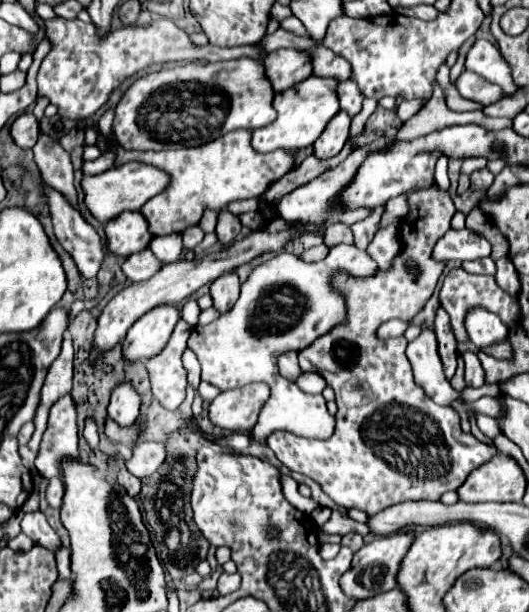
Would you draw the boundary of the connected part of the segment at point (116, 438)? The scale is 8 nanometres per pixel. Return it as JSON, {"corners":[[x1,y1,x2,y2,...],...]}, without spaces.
{"corners":[[107,420,107,426,105,426,105,434,113,440,113,442,119,442,119,444,125,444,129,448,133,448,133,440,137,436,137,428,135,426,129,426,129,428,121,428,121,426,115,426,115,422]]}

